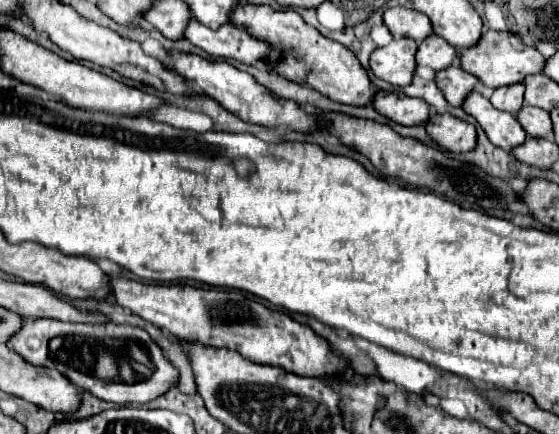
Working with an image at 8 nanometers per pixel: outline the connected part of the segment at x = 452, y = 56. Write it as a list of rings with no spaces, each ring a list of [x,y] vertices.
[[[428,36],[416,54],[418,64],[422,66],[430,66],[434,70],[444,70],[448,66],[452,66],[452,62],[458,58],[456,48],[452,48],[444,38],[440,36]]]

